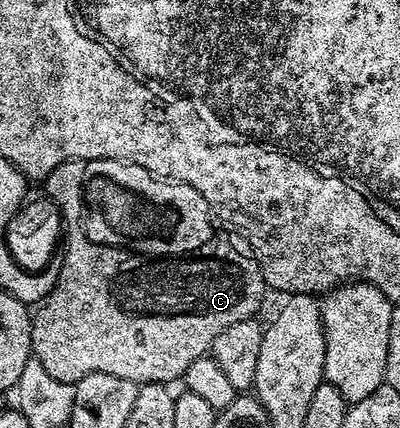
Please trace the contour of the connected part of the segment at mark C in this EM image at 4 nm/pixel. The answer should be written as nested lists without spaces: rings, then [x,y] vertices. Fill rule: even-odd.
[[[72,159],[61,163],[45,179],[46,196],[58,206],[65,222],[65,240],[61,245],[63,262],[59,265],[59,274],[55,281],[53,277],[53,284],[31,318],[32,354],[53,379],[70,385],[94,373],[117,375],[136,383],[178,382],[189,363],[210,354],[213,339],[217,339],[225,327],[233,327],[233,323],[258,314],[263,296],[269,293],[263,271],[254,256],[243,254],[229,242],[218,239],[208,241],[194,253],[156,257],[85,239],[83,216],[79,214],[79,181],[83,181],[79,173],[83,173],[85,166],[87,162]]]

